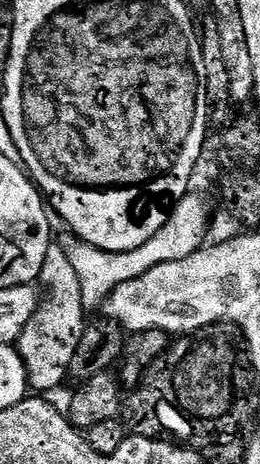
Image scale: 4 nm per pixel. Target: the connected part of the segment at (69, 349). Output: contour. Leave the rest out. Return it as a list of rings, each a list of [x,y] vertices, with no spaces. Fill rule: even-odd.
[[[59,244],[49,246],[38,282],[41,287],[44,285],[48,289],[49,314],[45,318],[37,316],[30,320],[30,324],[22,332],[18,349],[27,366],[29,387],[37,393],[46,394],[46,391],[58,387],[69,375],[69,366],[86,329],[86,307],[82,300],[78,272],[71,267],[65,250]],[[43,338],[48,346],[39,346]]]

